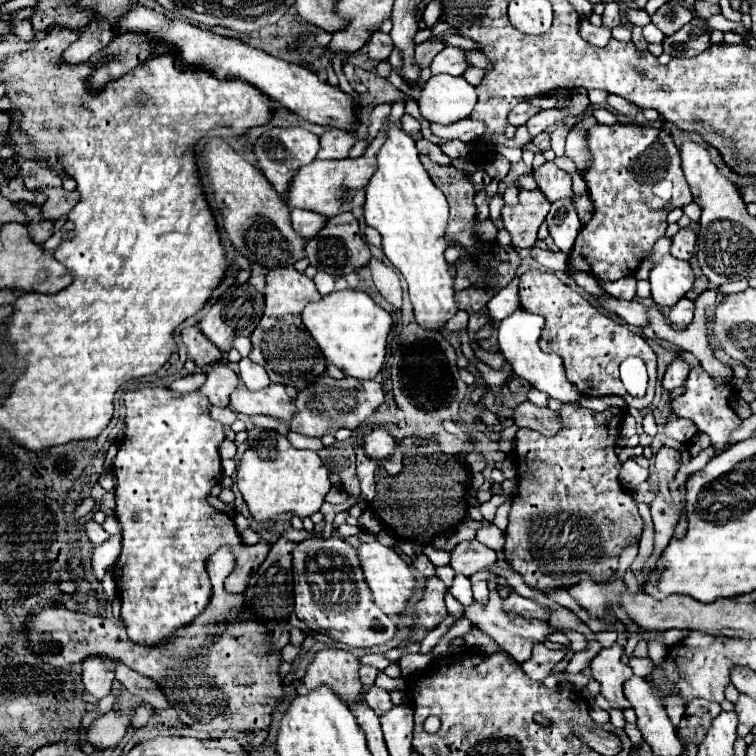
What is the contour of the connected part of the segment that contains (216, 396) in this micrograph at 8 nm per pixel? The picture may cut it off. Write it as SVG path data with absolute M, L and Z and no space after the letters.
M224 362L208 366L206 372L208 372L208 380L200 388L200 392L204 392L208 396L212 406L222 406L222 408L228 406L230 394L238 386L238 374Z

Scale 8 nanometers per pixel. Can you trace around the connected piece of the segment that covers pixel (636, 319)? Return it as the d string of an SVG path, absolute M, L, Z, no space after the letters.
M602 298L598 302L602 304L602 308L620 316L626 324L632 324L632 326L638 326L638 328L648 326L648 310L646 310L646 306L642 306L636 300L626 302L626 300L616 300L616 298L612 298L612 300Z

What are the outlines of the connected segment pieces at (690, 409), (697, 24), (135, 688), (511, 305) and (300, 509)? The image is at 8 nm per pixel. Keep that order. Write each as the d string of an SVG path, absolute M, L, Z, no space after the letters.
M696 366L690 370L690 376L684 384L684 392L680 396L674 396L670 400L670 408L676 416L690 418L700 432L708 434L712 440L712 446L716 452L730 446L730 434L742 424L742 418L734 412L732 404L732 388L730 384L716 384L702 366Z
M694 16L676 34L664 40L664 52L672 58L694 58L710 46L710 28L704 18Z
M126 664L116 666L116 678L122 682L122 686L132 692L134 696L142 698L144 702L152 704L154 708L170 708L168 700L164 700L164 694L160 694L160 688L156 688L154 680L148 680L146 676L130 670Z
M516 276L506 288L494 294L494 298L488 302L488 312L496 322L500 322L512 316L518 308L520 308L520 302L518 302L518 276Z
M274 430L256 432L238 464L238 488L256 522L290 521L292 516L306 518L320 510L330 490L328 470L312 450L296 450L286 436Z

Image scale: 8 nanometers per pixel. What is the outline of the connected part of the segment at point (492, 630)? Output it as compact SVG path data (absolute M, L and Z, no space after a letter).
M490 592L490 600L486 606L474 602L472 606L466 608L466 618L470 618L482 632L486 632L488 636L492 636L518 664L530 660L532 656L532 648L534 644L540 644L540 642L546 642L548 636L552 634L550 626L546 620L526 620L526 618L516 618L512 620L504 610L502 610L502 598L498 596L498 592Z

